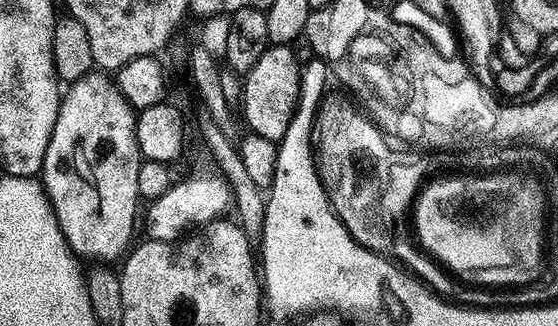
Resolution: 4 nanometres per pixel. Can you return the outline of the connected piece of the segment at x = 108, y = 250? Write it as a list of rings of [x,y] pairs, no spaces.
[[[103,72],[87,74],[81,81],[68,85],[62,95],[57,124],[45,152],[41,181],[47,190],[67,246],[80,259],[100,258],[103,261],[100,263],[111,264],[114,258],[122,259],[132,245],[135,209],[141,206],[137,192],[137,172],[141,155],[135,135],[136,117],[136,111],[121,96],[118,86]]]

